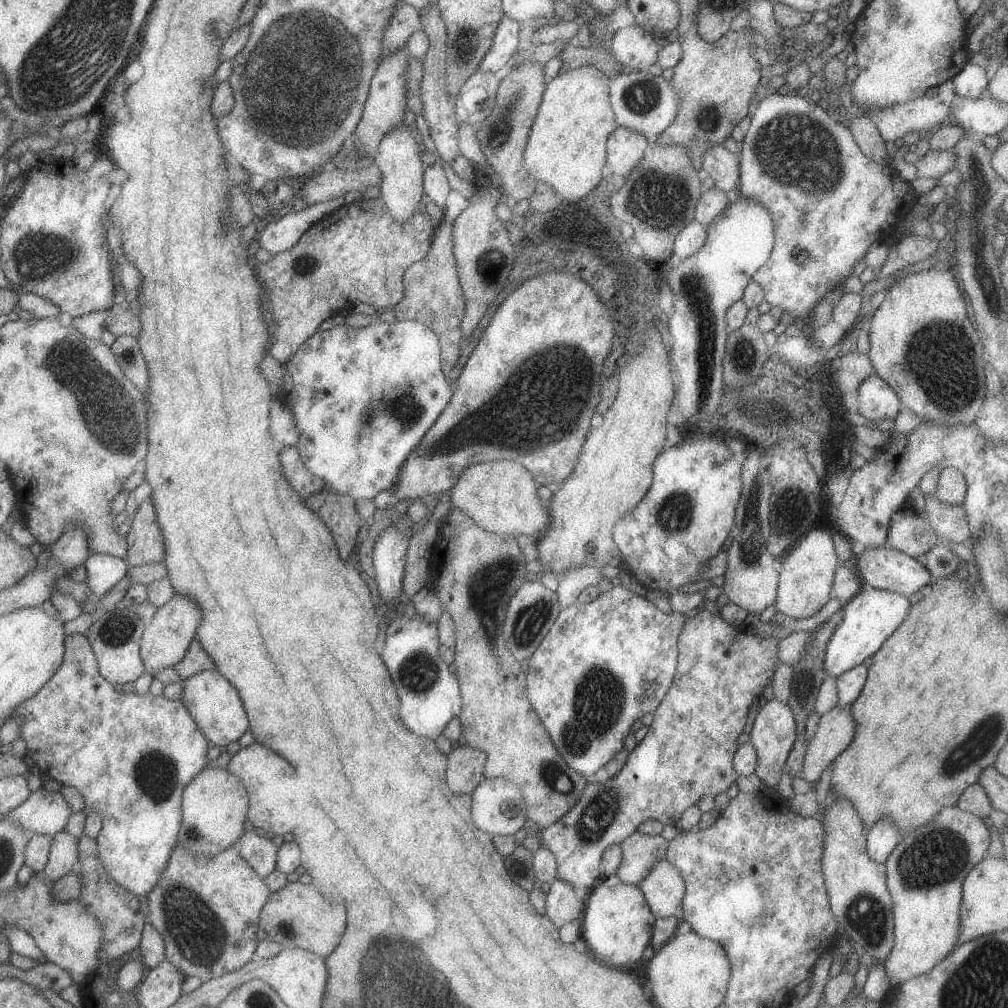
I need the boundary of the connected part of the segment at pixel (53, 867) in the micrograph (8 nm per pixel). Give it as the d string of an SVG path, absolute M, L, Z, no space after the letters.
M64 829L52 838L48 864L40 873L52 882L56 882L62 875L73 871L79 862L79 837Z

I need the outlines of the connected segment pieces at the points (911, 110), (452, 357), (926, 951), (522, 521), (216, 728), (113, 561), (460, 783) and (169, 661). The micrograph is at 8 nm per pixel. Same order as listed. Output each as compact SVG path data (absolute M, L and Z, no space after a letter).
M947 80L939 86L939 93L934 98L924 96L907 100L903 103L896 103L892 106L878 107L877 109L870 107L864 112L864 115L868 115L872 119L872 122L875 122L876 128L885 142L900 143L903 136L909 132L933 132L938 126L942 126L942 124L951 120L950 106L955 95L953 82Z
M444 219L434 231L427 257L406 269L403 276L403 299L393 308L398 321L410 319L422 323L436 333L442 349L442 370L447 377L458 362L458 342L464 338L461 324L465 315L465 298L460 286L453 246L453 222Z
M954 805L944 807L930 822L904 836L886 859L887 887L893 900L895 918L895 944L885 962L891 987L930 972L937 962L944 960L958 946L963 884L974 866L988 855L988 846L990 832L982 819Z
M486 461L469 466L452 487L451 503L482 528L498 534L542 535L549 527L550 515L544 500L538 497L539 484L532 474L514 461Z
M218 670L193 674L180 683L183 686L182 704L194 717L194 722L209 740L211 746L226 747L249 730L248 715L242 698L236 687L232 686Z
M91 552L86 559L85 567L88 586L93 590L95 598L105 595L117 582L127 576L129 564L120 557L109 554Z
M468 745L452 749L447 755L449 763L448 786L456 794L472 794L474 789L485 779L484 769L487 754Z
M175 594L166 604L157 608L156 614L148 622L141 640L141 657L145 673L152 675L166 667L173 667L182 662L190 648L192 640L197 636L197 628L201 623L201 610L195 601Z

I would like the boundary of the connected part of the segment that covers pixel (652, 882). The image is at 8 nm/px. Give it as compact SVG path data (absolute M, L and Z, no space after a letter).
M666 858L658 859L649 870L649 873L637 884L646 897L648 906L655 914L655 918L668 918L676 914L676 908L683 902L685 895L685 880L682 873Z

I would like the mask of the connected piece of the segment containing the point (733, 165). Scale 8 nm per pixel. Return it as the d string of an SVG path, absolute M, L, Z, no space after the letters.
M712 145L704 151L702 160L703 168L713 178L716 188L723 190L730 197L738 191L739 162L727 146Z

